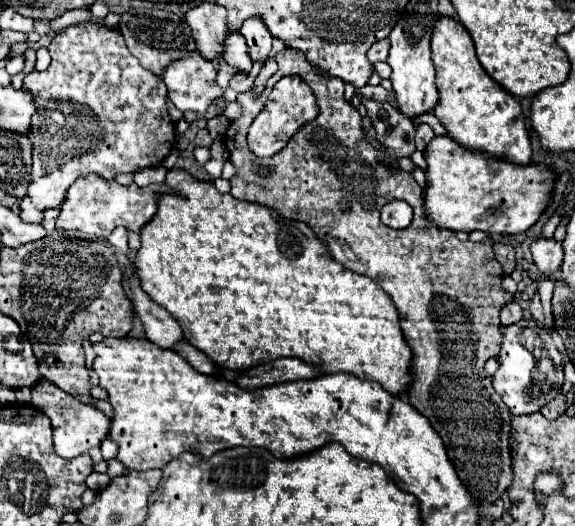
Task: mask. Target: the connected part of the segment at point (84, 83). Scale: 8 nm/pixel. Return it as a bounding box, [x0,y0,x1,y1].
[20,22,176,222]

